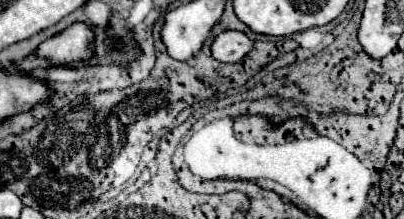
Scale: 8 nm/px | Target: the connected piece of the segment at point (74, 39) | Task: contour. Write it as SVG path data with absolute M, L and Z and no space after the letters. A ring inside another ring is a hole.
M75 22L65 32L45 40L37 48L37 54L49 58L53 64L87 60L93 52L93 42L95 42L93 30L83 22Z

